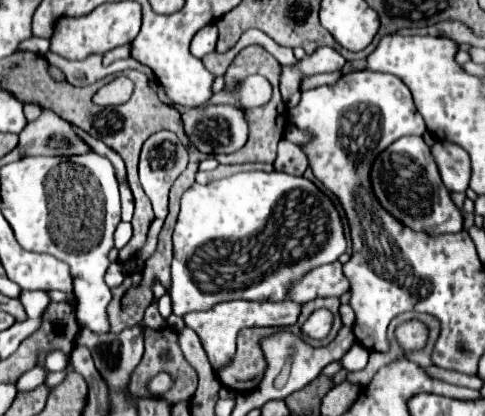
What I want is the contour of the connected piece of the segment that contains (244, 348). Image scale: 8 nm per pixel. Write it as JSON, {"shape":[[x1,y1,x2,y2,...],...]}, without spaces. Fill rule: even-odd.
{"shape":[[242,329,238,337,238,351,226,367,220,367,218,379,232,391,248,393,260,383,266,371,264,351,260,347,264,337,276,329]]}

